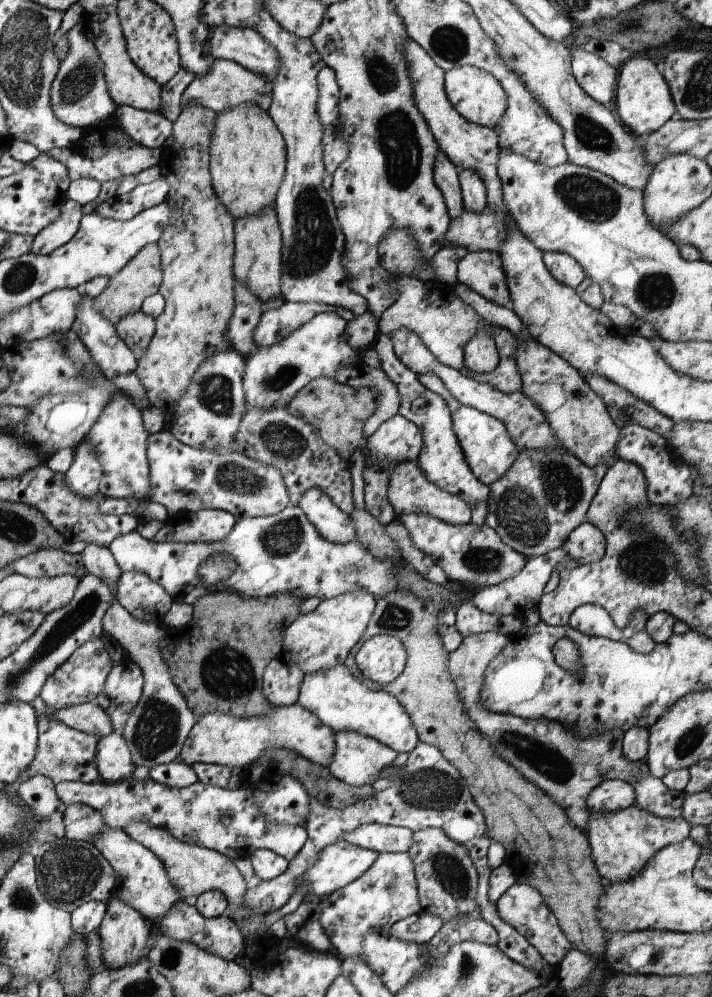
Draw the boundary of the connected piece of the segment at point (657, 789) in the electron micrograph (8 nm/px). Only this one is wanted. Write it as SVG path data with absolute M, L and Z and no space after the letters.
M646 777L630 783L635 790L635 802L641 809L666 818L680 817L686 794L669 789L661 778Z

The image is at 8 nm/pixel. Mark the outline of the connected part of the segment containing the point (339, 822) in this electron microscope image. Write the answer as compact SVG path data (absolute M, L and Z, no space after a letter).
M419 742L418 746L403 756L406 766L398 776L392 779L392 786L377 792L366 800L358 801L345 808L331 808L311 798L309 817L305 824L307 839L298 854L289 861L287 869L276 878L260 881L248 890L245 906L254 915L267 915L282 908L297 888L297 880L318 860L319 854L331 844L343 839L345 834L356 830L363 824L394 825L406 827L416 832L420 829L436 827L442 829L454 842L467 848L476 867L479 881L477 884L477 907L482 918L492 924L499 936L497 947L510 959L529 969L537 969L548 981L554 979L556 967L546 963L542 955L530 944L530 941L514 930L497 909L497 901L489 899L489 880L491 866L488 864L487 852L491 843L485 816L470 794L466 781L458 769L435 746Z

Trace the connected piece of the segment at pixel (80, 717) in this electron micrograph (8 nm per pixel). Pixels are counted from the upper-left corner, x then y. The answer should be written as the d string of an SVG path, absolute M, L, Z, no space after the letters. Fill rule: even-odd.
M41 695L29 702L38 714L58 719L73 729L97 737L105 737L114 732L111 716L101 706L94 703L82 703L63 709L52 709L43 701Z

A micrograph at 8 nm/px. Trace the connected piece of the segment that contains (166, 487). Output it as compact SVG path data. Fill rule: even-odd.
M168 429L149 436L147 452L151 500L163 504L169 516L182 511L222 509L237 518L260 517L278 514L290 504L282 473L243 454L195 449L179 441Z

